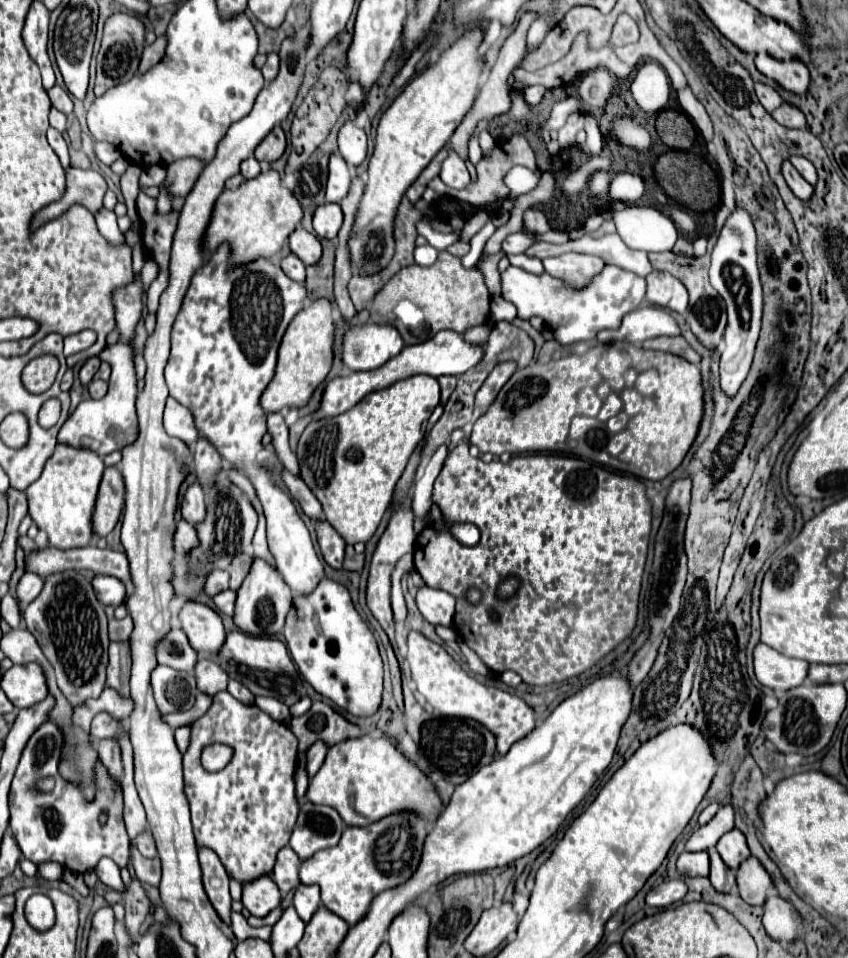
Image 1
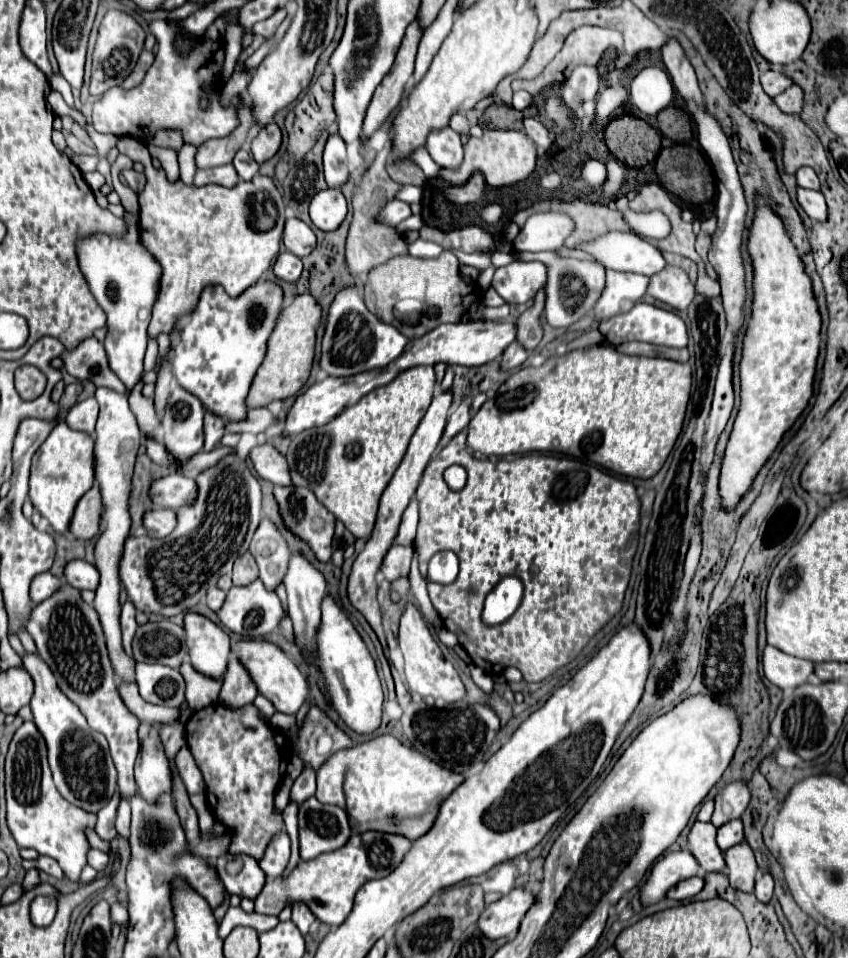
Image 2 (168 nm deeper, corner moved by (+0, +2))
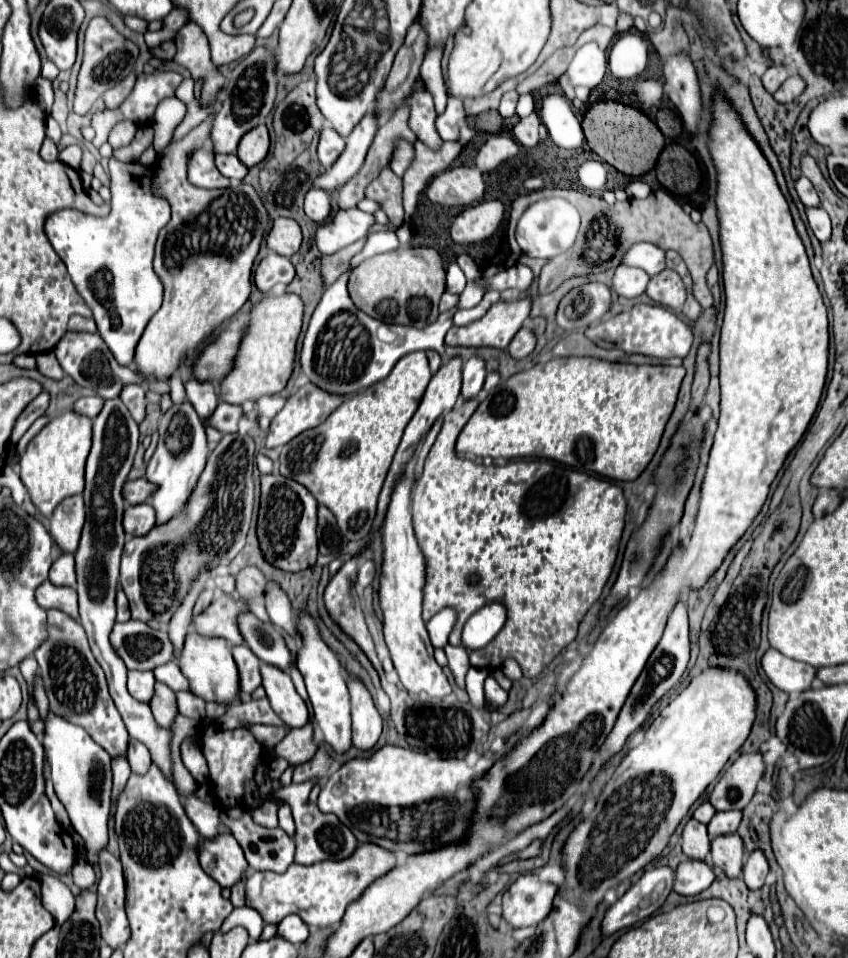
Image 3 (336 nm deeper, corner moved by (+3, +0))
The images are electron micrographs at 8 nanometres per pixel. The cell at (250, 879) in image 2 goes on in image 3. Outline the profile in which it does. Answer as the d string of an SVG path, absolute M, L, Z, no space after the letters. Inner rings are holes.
M217 833L213 839L201 839L201 867L221 887L231 887L247 871L245 855L233 835Z

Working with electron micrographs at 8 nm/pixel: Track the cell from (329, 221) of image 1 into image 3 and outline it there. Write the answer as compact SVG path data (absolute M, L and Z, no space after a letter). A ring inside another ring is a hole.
M311 189L305 195L305 213L309 215L309 219L313 219L315 223L323 223L329 217L331 205L329 205L329 195L321 189Z

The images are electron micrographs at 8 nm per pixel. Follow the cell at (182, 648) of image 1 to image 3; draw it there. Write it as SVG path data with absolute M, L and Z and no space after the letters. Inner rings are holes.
M143 621L115 623L111 645L129 671L151 671L173 659L173 645L165 631L155 631Z

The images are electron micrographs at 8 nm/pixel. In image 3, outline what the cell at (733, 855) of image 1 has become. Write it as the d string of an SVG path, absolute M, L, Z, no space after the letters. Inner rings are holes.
M717 811L709 823L709 835L729 835L735 833L741 823L741 811Z

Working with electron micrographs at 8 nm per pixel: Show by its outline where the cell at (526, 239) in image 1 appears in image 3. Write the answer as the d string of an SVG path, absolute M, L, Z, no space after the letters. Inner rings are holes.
M549 197L549 199L539 199L525 209L525 213L521 215L521 219L517 223L515 237L525 255L539 257L539 259L553 259L557 255L565 253L573 245L577 231L579 231L577 209L561 197Z

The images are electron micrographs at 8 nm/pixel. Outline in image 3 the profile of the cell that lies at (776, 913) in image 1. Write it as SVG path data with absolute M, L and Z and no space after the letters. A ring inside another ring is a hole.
M755 849L755 851L751 851L751 853L745 855L741 879L745 881L745 885L747 885L749 889L759 889L759 887L763 887L767 873L769 873L769 865L767 865L767 859L765 859L763 851Z

